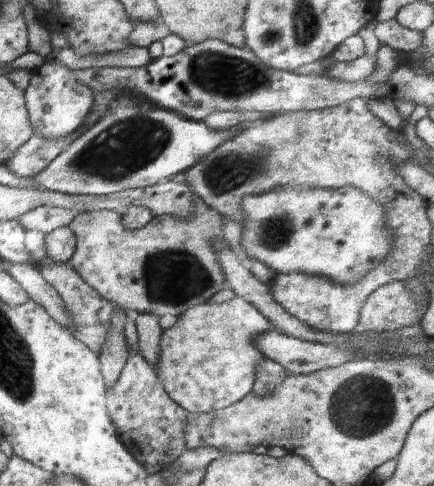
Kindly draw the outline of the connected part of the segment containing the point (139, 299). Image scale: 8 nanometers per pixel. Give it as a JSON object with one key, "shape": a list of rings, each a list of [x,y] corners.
{"shape":[[[192,186],[188,187],[195,204],[193,214],[188,217],[168,214],[154,216],[143,228],[137,230],[126,228],[114,210],[85,210],[76,214],[75,221],[70,226],[76,236],[76,247],[68,263],[96,290],[100,299],[113,302],[128,314],[152,312],[161,318],[164,315],[182,313],[184,307],[180,305],[184,305],[184,301],[190,297],[201,297],[202,301],[206,301],[208,297],[227,287],[224,272],[213,250],[213,240],[224,239],[225,221],[220,213],[203,202]]]}

